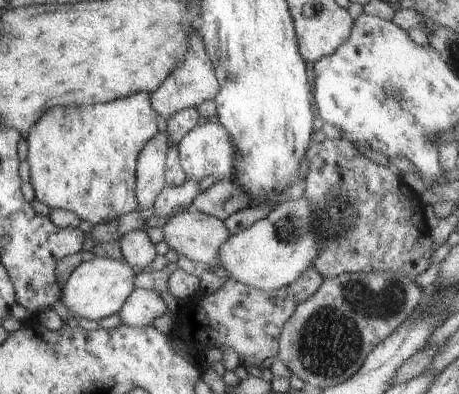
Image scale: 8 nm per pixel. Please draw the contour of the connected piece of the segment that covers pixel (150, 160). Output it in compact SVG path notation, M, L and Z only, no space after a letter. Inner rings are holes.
M164 132L154 134L139 152L136 173L136 200L139 209L150 208L165 183L165 164L169 139Z

